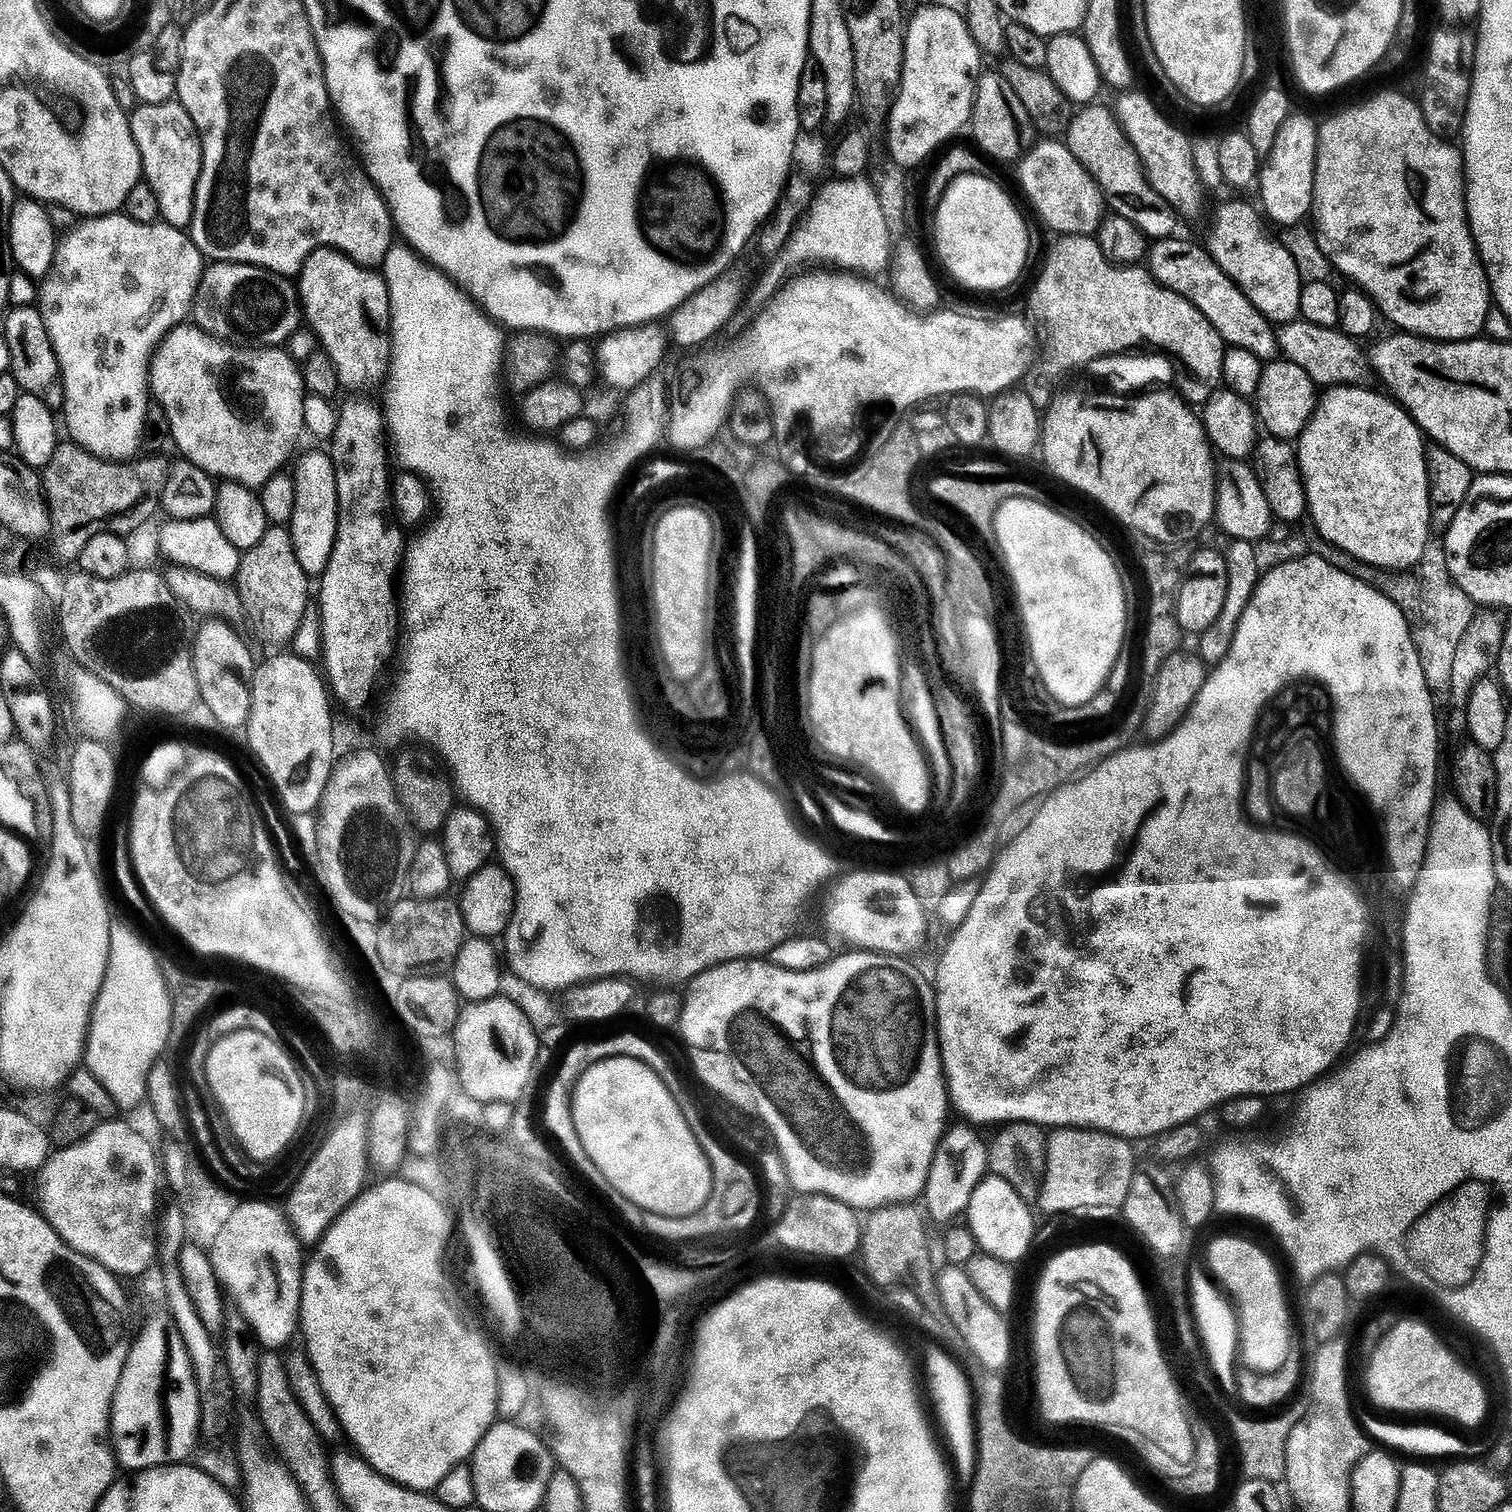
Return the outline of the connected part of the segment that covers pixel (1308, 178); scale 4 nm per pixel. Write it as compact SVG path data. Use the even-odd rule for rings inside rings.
M1293 114L1282 126L1278 134L1278 142L1272 155L1267 157L1266 167L1262 172L1264 184L1263 211L1267 219L1277 220L1280 226L1300 226L1309 219L1314 208L1316 194L1316 151L1318 150L1317 121L1308 116ZM1268 211L1268 214L1267 212Z

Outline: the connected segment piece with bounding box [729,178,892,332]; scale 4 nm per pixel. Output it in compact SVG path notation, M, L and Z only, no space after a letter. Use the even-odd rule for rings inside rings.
M864 178L859 179L835 179L826 185L821 191L817 191L813 199L812 206L809 208L807 215L797 225L788 240L787 246L784 247L773 260L774 264L767 268L758 282L753 283L749 292L740 305L739 310L729 322L729 327L736 332L744 331L752 323L754 317L765 309L774 294L784 283L787 283L788 275L795 271L796 266L804 262L830 262L832 266L839 269L860 274L875 276L880 272L885 273L891 265L892 239L890 240L891 225L886 222L886 216L882 212L881 202L878 200L877 192L873 190L871 181Z

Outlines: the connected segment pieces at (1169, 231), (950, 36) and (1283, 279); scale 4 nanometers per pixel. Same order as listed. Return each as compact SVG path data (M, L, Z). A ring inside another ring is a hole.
M1090 106L1083 109L1068 128L1068 137L1066 143L1068 149L1074 154L1085 169L1096 179L1096 183L1109 196L1120 196L1122 198L1111 199L1110 206L1114 208L1114 214L1121 218L1129 220L1133 225L1138 227L1149 239L1169 239L1173 237L1178 226L1177 211L1162 196L1156 193L1147 177L1146 169L1140 158L1137 147L1131 142L1129 135L1123 132L1117 120L1104 108Z
M944 7L918 9L907 21L904 40L904 76L901 78L892 112L888 116L886 131L887 155L901 169L909 170L915 164L922 163L927 156L935 157L949 143L947 140L951 136L956 136L963 128L965 131L969 127L976 105L976 94L938 92L944 88L944 84L950 84L954 88L960 86L962 92L977 90L986 60L972 37L967 19ZM942 66L946 72L944 76L940 74Z
M1246 202L1226 205L1214 222L1214 239L1208 242L1208 249L1213 261L1239 285L1263 316L1276 326L1291 324L1301 317L1304 281L1287 248L1269 240L1259 215L1259 209Z

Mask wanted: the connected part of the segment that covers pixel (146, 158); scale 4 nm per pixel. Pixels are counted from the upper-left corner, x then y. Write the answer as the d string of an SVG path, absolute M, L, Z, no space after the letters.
M179 102L170 104L140 104L137 112L131 113L132 133L136 139L138 150L142 154L144 163L143 179L152 188L161 202L161 217L163 223L171 228L181 230L191 229L192 219L198 216L196 208L196 194L201 191L204 168L203 146L201 135L197 132L190 114Z

